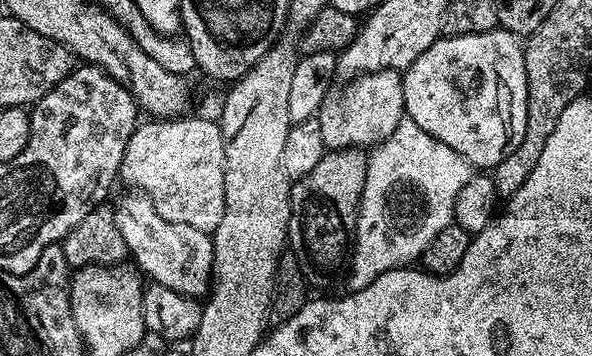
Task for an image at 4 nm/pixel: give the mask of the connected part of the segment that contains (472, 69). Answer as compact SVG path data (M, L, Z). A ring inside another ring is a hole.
M498 29L487 33L471 33L470 35L447 35L436 39L409 67L405 68L403 78L403 97L405 98L405 114L408 119L415 121L419 129L423 129L451 149L462 155L469 166L474 169L492 169L503 161L503 157L511 157L515 149L519 149L519 141L523 141L523 133L527 133L527 73L525 72L525 49L522 40L514 35L512 31Z

